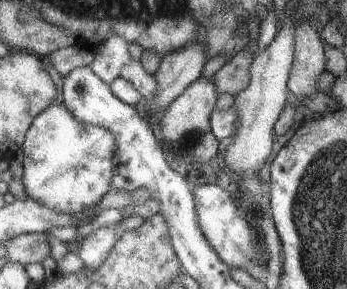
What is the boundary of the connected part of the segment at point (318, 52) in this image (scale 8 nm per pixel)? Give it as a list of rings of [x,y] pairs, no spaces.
[[[306,20],[296,28],[287,91],[298,101],[318,92],[315,84],[319,75],[324,72],[325,64],[323,45],[315,26],[308,24]]]

